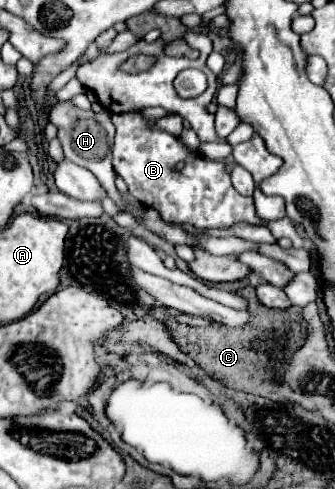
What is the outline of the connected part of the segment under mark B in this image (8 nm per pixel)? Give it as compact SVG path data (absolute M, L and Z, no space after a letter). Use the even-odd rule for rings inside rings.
M132 110L112 114L115 126L115 138L112 147L112 165L115 173L127 183L129 193L147 207L153 207L165 217L165 221L191 223L199 229L229 229L235 223L263 223L271 229L275 239L289 237L292 247L303 248L303 239L297 233L289 217L279 221L261 221L255 213L251 197L243 197L231 185L229 171L221 161L195 159L185 153L185 145L167 131L155 131L149 127L149 121L141 110ZM185 161L183 171L177 171L175 165Z

